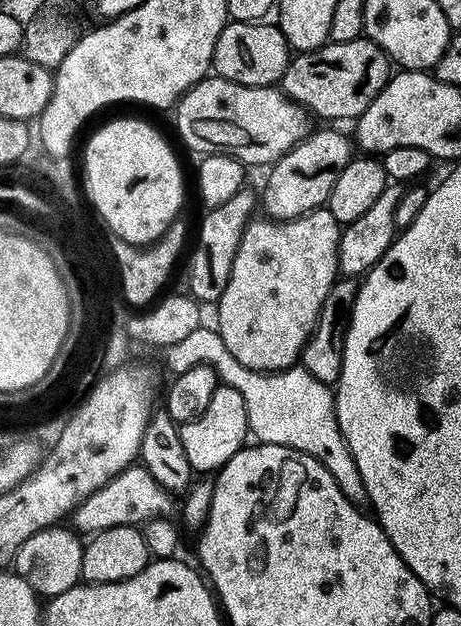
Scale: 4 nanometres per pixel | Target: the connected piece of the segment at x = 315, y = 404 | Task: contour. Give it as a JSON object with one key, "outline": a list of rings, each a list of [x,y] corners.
{"outline":[[[199,325],[195,332],[162,351],[171,369],[170,373],[183,374],[192,364],[211,366],[222,385],[232,386],[241,392],[241,400],[245,400],[247,429],[254,437],[255,434],[259,437],[256,439],[260,443],[288,446],[313,456],[329,471],[333,480],[337,480],[341,492],[345,492],[347,498],[356,504],[362,503],[367,497],[367,490],[363,487],[361,472],[357,472],[357,464],[339,431],[332,387],[302,368],[274,372],[245,368],[233,356],[233,352],[225,348],[218,329],[211,327],[210,330],[207,326]]]}

